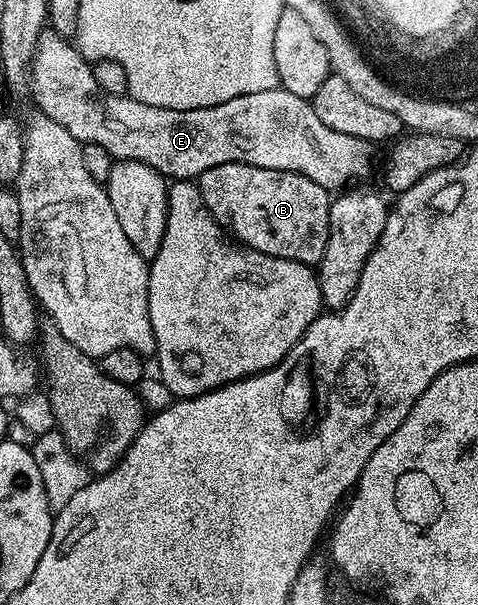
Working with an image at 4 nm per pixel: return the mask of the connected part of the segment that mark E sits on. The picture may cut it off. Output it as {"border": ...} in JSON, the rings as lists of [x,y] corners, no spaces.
{"border":[[[44,29],[41,37],[37,41],[37,49],[35,56],[31,62],[31,86],[30,90],[35,91],[35,99],[39,102],[38,110],[42,114],[47,115],[53,121],[57,121],[59,125],[65,125],[65,129],[69,129],[69,133],[73,133],[73,137],[79,143],[92,143],[93,145],[101,145],[101,149],[105,149],[110,153],[112,160],[132,159],[133,161],[141,161],[145,165],[149,165],[153,169],[157,169],[168,180],[190,179],[198,180],[199,176],[205,174],[209,169],[213,169],[217,165],[225,165],[226,163],[244,163],[245,165],[257,165],[261,169],[281,169],[282,171],[292,171],[293,173],[301,173],[305,177],[309,177],[311,181],[317,181],[317,185],[321,185],[321,189],[325,189],[329,193],[339,193],[344,189],[350,188],[356,181],[363,181],[367,174],[371,171],[371,151],[372,144],[366,139],[358,139],[357,137],[349,137],[349,133],[337,133],[337,129],[329,129],[329,125],[321,125],[321,117],[317,117],[317,113],[311,107],[310,99],[302,99],[297,97],[297,93],[289,93],[285,88],[277,86],[273,89],[265,89],[257,93],[245,93],[241,97],[233,97],[233,101],[225,101],[221,105],[209,105],[205,109],[165,109],[164,107],[154,107],[153,105],[145,105],[131,98],[126,93],[114,95],[111,91],[106,91],[99,84],[99,79],[95,76],[92,64],[79,52],[78,47],[66,35],[58,35],[52,29]]]}

